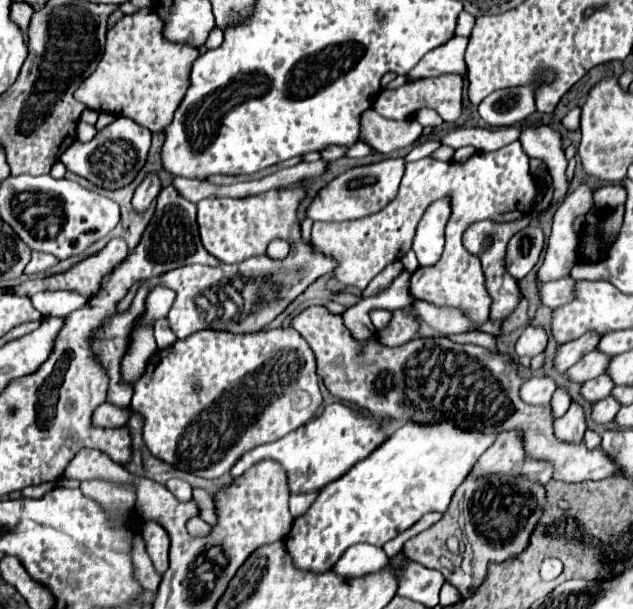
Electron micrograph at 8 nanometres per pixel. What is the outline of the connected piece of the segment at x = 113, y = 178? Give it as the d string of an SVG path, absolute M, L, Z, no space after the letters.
M118 116L110 126L106 126L104 130L100 130L90 142L82 144L82 142L76 140L60 156L60 162L68 170L76 172L78 176L90 180L92 184L96 184L100 188L118 190L118 188L128 186L136 178L136 174L140 172L140 168L146 164L148 150L150 150L150 136L152 136L152 132L148 128L140 126L132 118Z

